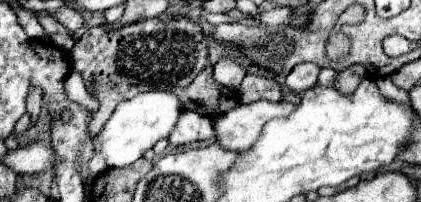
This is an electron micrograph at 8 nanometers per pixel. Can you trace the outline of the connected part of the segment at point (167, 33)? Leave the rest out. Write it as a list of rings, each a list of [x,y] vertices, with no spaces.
[[[157,18],[141,20],[137,24],[121,26],[111,32],[95,26],[89,28],[83,34],[83,40],[73,46],[73,70],[77,70],[87,82],[91,78],[97,78],[99,82],[99,108],[91,112],[89,118],[89,132],[93,136],[101,132],[119,102],[147,90],[175,92],[185,102],[187,110],[215,116],[219,108],[221,86],[213,80],[213,70],[205,66],[207,40],[203,36],[203,30],[189,18],[179,18],[167,24],[161,24]]]

